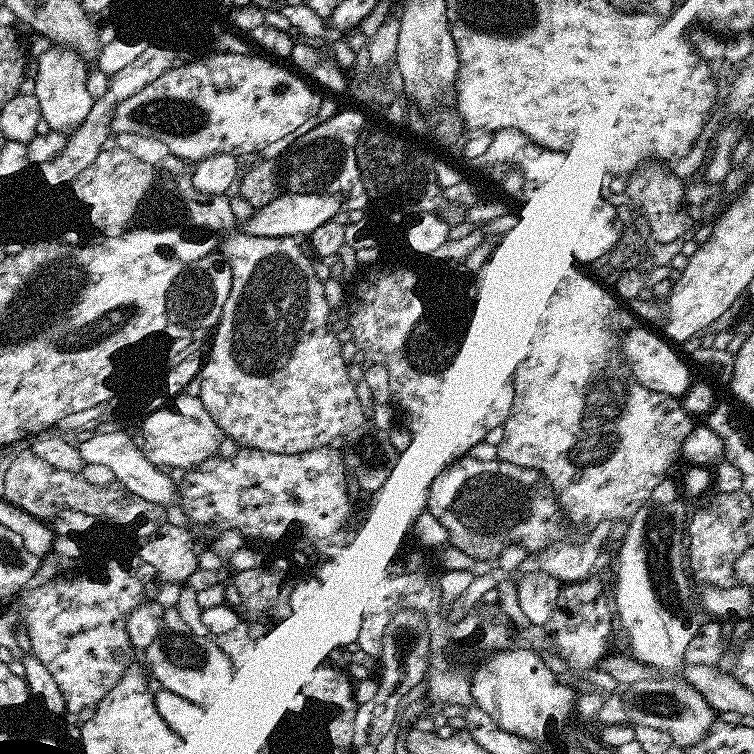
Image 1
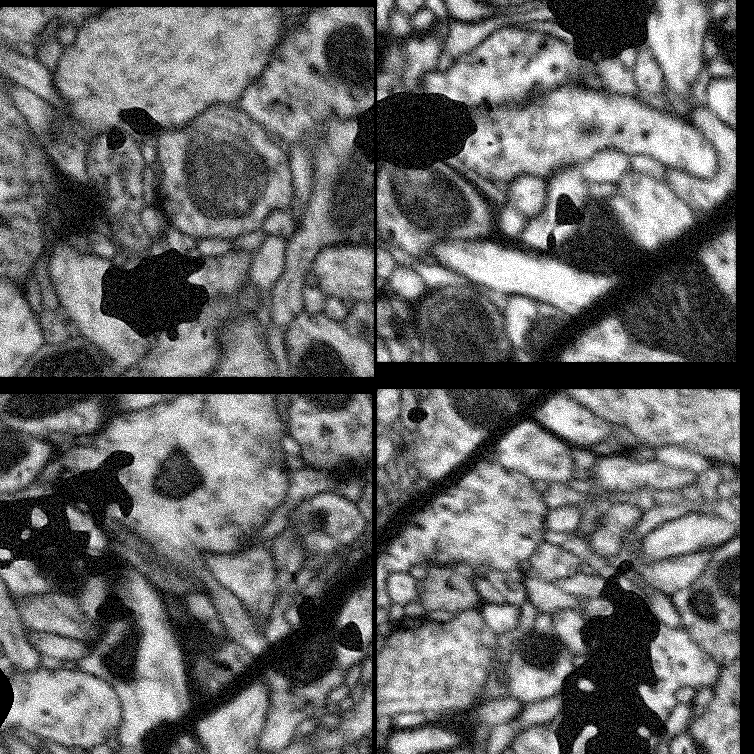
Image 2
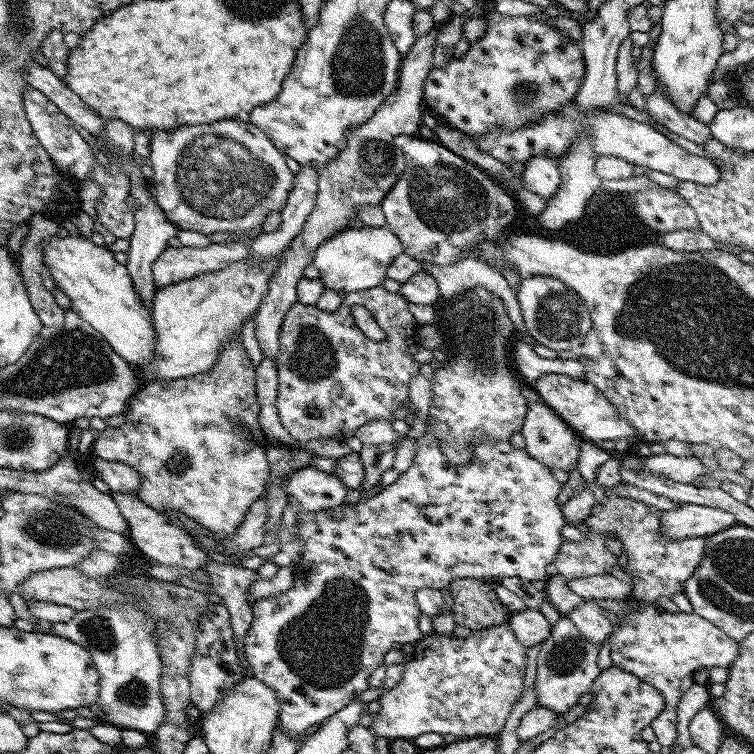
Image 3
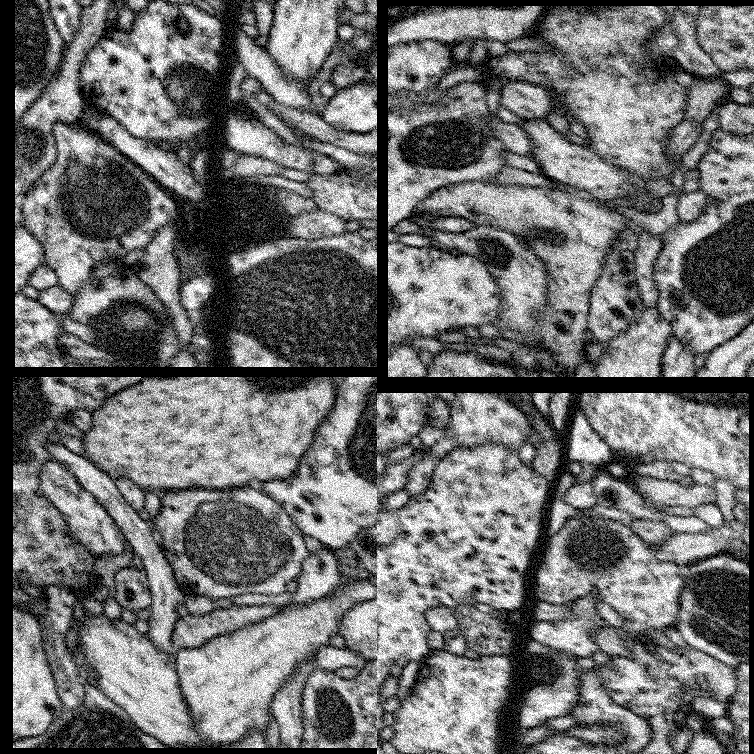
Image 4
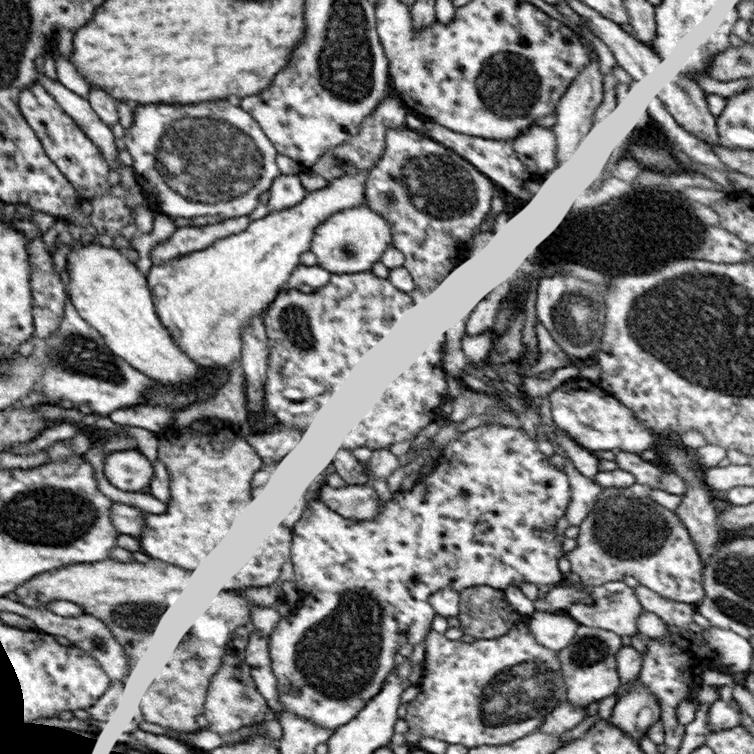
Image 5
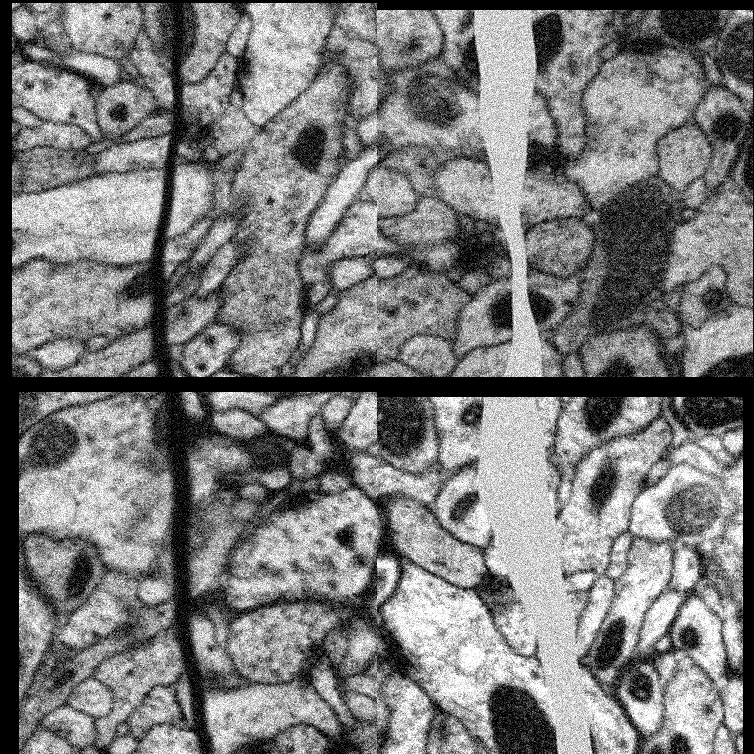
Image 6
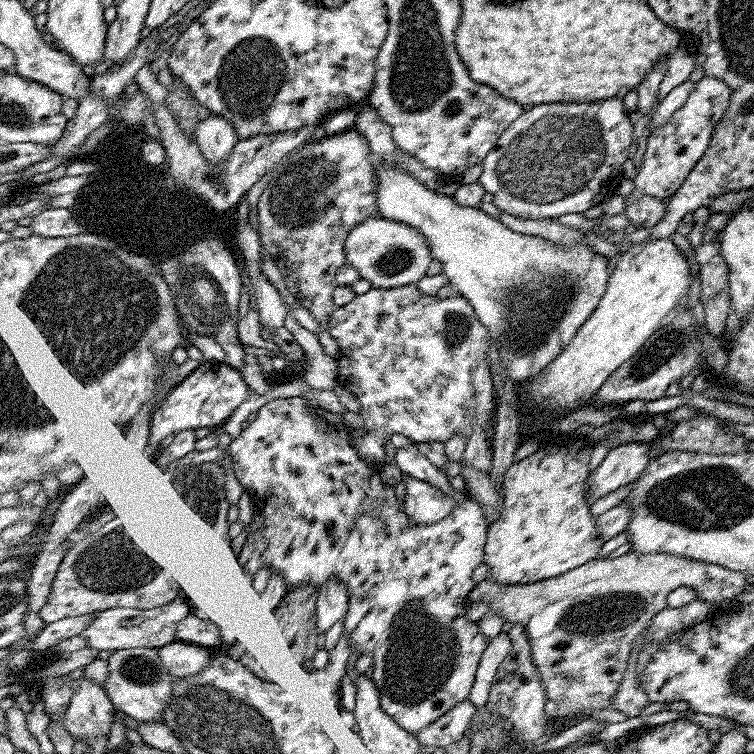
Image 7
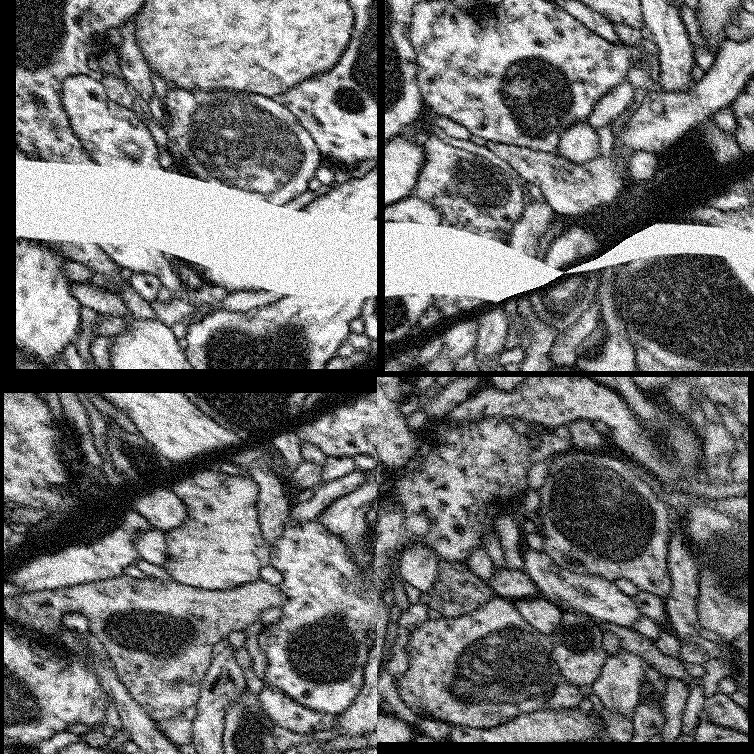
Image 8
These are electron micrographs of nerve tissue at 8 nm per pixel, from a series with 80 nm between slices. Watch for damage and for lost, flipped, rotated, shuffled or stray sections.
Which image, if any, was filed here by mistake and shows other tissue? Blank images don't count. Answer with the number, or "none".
6

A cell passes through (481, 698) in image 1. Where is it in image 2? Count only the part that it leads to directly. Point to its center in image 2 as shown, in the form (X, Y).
(228, 724)

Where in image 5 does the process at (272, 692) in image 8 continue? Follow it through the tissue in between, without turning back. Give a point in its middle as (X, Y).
(298, 749)

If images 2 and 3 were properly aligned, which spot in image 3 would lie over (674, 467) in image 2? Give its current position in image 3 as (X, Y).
(674, 460)

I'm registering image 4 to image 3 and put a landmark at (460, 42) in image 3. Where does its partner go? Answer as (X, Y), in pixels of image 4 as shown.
(124, 26)

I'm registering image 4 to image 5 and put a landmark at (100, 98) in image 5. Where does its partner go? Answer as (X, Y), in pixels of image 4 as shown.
(125, 478)

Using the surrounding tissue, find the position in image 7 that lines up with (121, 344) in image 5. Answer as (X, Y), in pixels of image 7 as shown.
(638, 333)

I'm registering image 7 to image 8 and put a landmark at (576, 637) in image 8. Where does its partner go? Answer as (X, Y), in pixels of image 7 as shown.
(136, 667)

